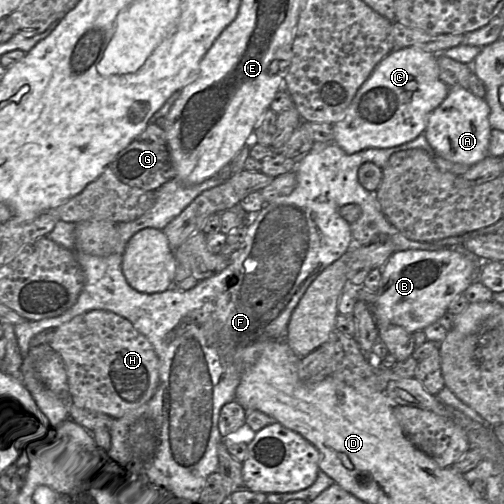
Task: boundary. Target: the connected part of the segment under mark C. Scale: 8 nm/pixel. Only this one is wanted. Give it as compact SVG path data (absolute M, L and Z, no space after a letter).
M419 47L393 50L358 89L343 119L331 124L333 142L353 154L412 141L425 132L428 116L445 100L449 89L440 77L437 54Z

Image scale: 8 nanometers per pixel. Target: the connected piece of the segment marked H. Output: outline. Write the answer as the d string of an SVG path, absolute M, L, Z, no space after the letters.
M91 311L53 331L49 343L66 370L69 400L75 408L119 419L147 403L159 383L159 360L148 339L125 318Z

